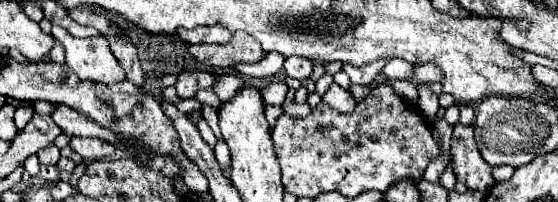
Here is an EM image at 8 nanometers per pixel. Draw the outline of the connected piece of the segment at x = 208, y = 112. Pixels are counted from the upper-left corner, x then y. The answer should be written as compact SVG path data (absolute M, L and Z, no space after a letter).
M203 105L203 107L201 107L201 115L203 115L203 117L205 117L205 121L209 123L209 127L213 129L215 137L219 137L219 139L221 139L221 133L219 133L219 127L217 127L217 121L219 121L219 117L217 117L217 111L215 111L213 107L207 107L207 105Z

